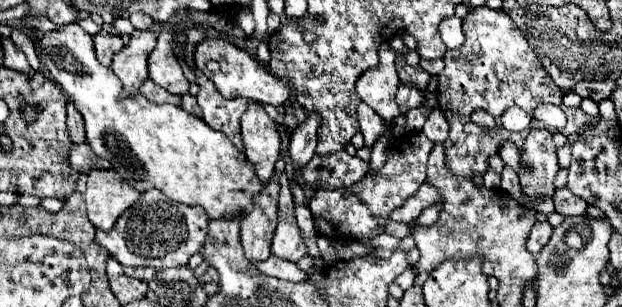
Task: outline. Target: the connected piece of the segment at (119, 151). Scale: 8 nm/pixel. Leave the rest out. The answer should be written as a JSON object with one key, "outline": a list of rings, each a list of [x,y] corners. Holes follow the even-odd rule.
{"outline":[[[70,23],[60,27],[58,31],[46,33],[38,45],[40,61],[50,73],[50,79],[60,85],[64,95],[68,95],[76,109],[84,117],[86,125],[86,139],[98,157],[104,157],[112,163],[112,169],[118,171],[134,189],[148,191],[158,189],[172,201],[184,205],[200,205],[208,219],[234,219],[244,217],[252,209],[252,199],[256,193],[264,189],[264,183],[252,171],[252,163],[248,163],[246,155],[234,147],[234,143],[224,137],[220,131],[208,127],[202,119],[186,113],[182,107],[176,105],[156,105],[146,101],[142,95],[132,95],[126,99],[118,99],[120,93],[120,79],[114,75],[110,67],[100,65],[94,55],[94,41],[92,37],[78,25]],[[60,63],[80,65],[80,73],[70,73],[60,67]]]}

